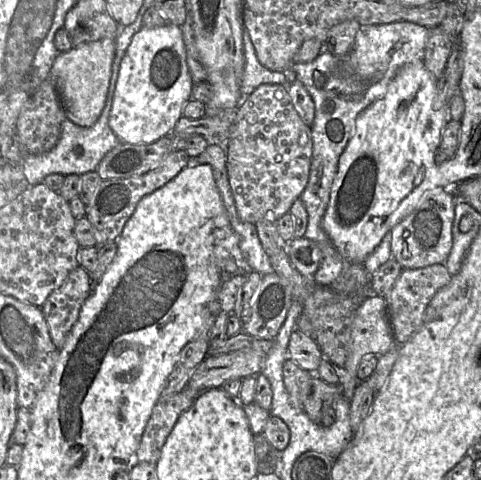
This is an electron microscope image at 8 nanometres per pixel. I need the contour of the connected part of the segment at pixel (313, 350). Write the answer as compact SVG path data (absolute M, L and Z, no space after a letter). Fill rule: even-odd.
M294 329L288 346L289 358L302 369L316 373L324 358L319 346L308 335Z

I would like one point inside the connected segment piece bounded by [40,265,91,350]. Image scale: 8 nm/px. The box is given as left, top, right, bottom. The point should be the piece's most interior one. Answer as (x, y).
(61, 309)

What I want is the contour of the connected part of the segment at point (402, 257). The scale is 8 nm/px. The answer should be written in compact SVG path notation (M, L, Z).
M437 187L425 192L416 208L392 230L391 251L403 269L417 269L446 262L453 245L454 189Z

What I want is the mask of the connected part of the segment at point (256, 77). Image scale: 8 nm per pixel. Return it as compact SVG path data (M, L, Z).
M245 27L243 28L243 49L245 67L240 81L240 91L243 97L251 95L263 84L288 86L295 79L295 75L291 70L288 72L272 71L260 63L250 34Z

